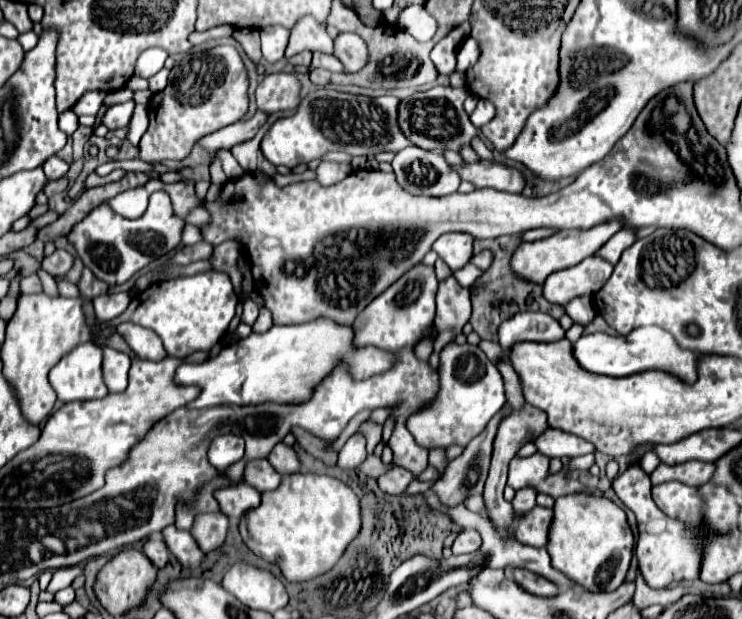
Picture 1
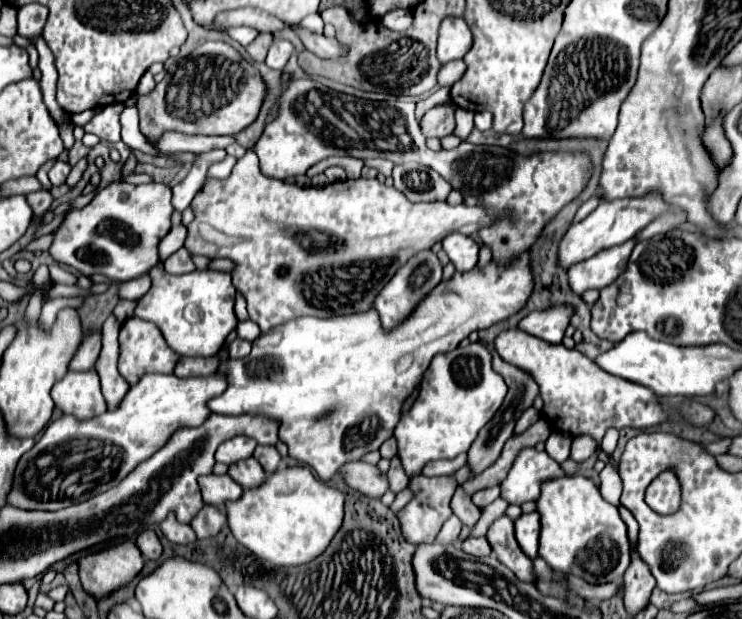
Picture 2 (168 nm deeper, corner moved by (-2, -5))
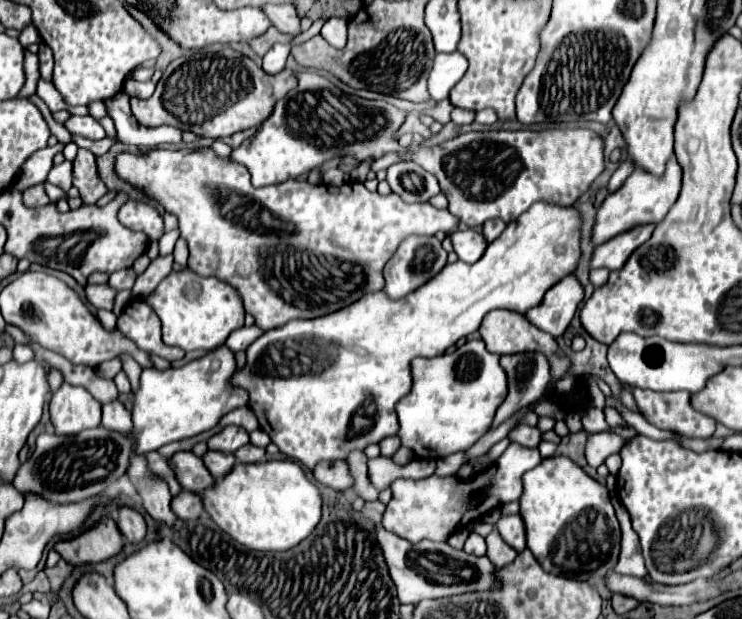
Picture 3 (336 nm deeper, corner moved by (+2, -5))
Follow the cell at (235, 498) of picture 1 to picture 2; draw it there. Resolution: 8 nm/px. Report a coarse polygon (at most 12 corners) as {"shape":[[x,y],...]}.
{"shape":[[201,475],[203,501],[223,507],[243,489],[229,475]]}

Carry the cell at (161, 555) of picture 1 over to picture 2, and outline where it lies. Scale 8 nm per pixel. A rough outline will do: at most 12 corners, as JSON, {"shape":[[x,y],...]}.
{"shape":[[153,529],[137,535],[137,547],[145,559],[161,555],[161,543]]}

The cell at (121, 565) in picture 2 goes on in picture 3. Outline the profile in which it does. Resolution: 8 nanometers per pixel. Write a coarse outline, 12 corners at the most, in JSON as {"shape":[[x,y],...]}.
{"shape":[[103,517],[91,531],[55,543],[71,565],[89,565],[123,551],[113,519]]}

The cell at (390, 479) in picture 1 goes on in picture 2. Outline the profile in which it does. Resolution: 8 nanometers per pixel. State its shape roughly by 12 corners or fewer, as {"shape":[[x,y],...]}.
{"shape":[[365,461],[339,469],[355,491],[381,497],[389,489],[387,475]]}

